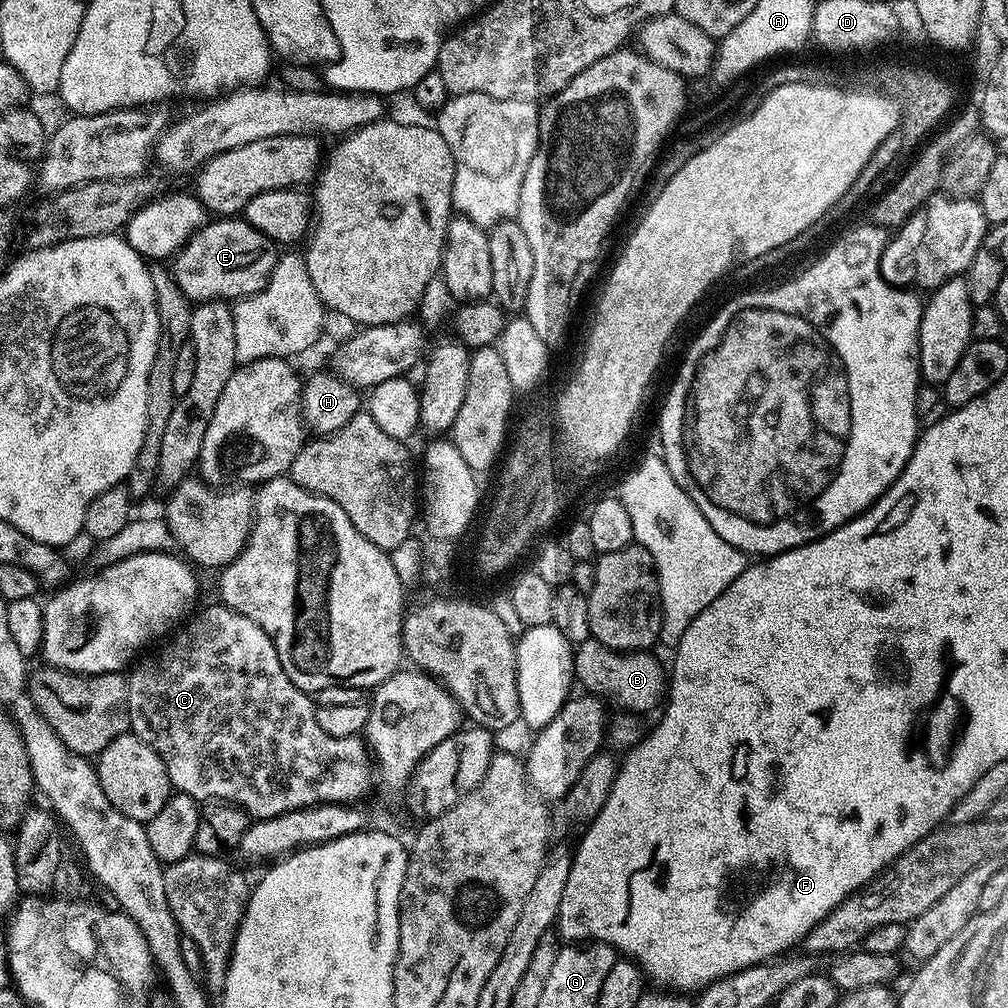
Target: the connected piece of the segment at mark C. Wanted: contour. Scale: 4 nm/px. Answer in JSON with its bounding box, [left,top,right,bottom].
[127,608,359,818]

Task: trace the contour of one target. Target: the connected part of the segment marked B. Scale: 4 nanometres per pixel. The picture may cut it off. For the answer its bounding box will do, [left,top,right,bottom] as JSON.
[574,638,666,714]

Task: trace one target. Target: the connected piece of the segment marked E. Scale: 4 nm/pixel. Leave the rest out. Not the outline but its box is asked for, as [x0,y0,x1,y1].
[170,218,278,302]

